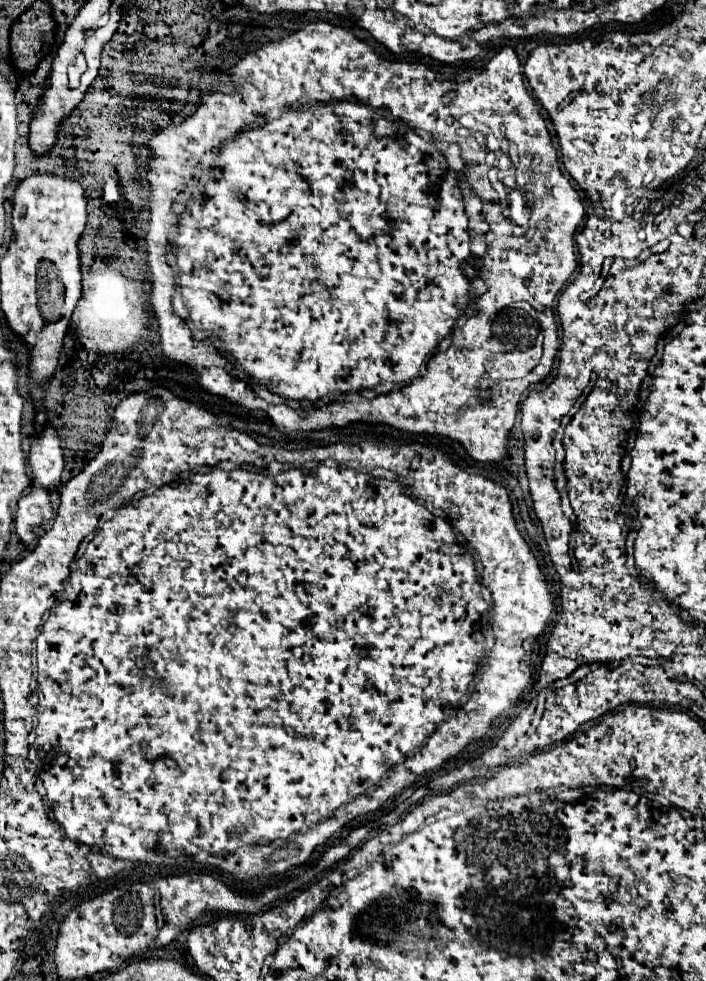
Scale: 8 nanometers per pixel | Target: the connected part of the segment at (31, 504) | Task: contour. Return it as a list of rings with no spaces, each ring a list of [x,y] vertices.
[[[34,487],[18,501],[18,509],[14,515],[14,531],[24,545],[32,545],[46,533],[50,519],[52,505],[48,499],[48,491]]]

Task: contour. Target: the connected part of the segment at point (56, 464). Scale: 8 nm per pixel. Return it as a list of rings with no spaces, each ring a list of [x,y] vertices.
[[[48,423],[42,431],[42,435],[32,437],[28,461],[32,467],[32,473],[36,481],[40,481],[42,487],[50,487],[60,479],[64,469],[64,455],[62,455],[60,439],[56,435],[56,429]]]

